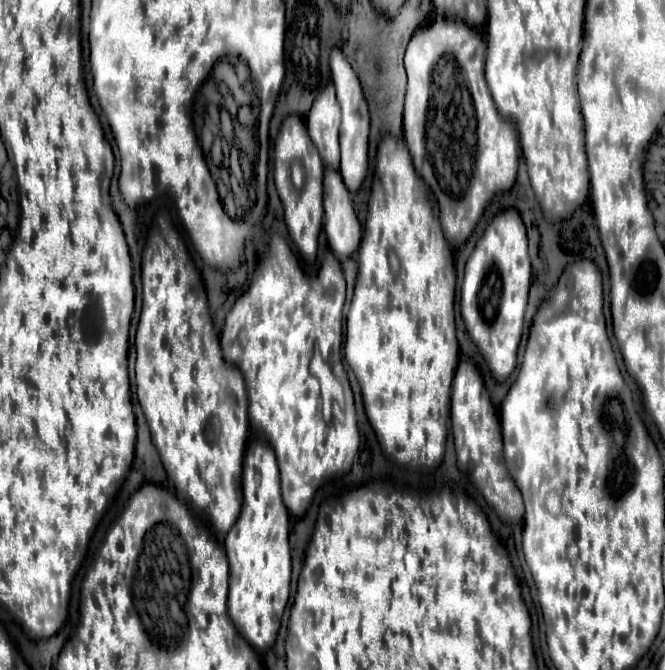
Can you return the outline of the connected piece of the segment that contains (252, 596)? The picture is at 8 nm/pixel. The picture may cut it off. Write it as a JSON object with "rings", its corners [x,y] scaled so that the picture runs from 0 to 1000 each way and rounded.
{"rings":[[[385,657],[373,666],[370,684],[367,684],[367,749],[364,764],[355,776],[355,782],[346,788],[337,806],[337,821],[346,839],[346,884],[343,884],[343,919],[349,931],[355,931],[355,940],[379,967],[388,973],[397,973],[412,964],[421,925],[427,916],[427,907],[436,893],[436,860],[439,860],[439,842],[436,842],[436,815],[433,815],[433,797],[436,797],[436,767],[427,758],[424,740],[421,740],[421,704],[415,699],[415,681],[400,657]]]}

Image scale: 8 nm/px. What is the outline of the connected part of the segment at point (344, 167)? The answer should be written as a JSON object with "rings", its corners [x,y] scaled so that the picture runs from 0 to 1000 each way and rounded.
{"rings":[[[511,72],[499,75],[496,99],[499,99],[499,119],[502,119],[508,155],[514,161],[514,185],[511,185],[514,242],[511,242],[511,260],[514,260],[514,269],[517,269],[520,281],[526,284],[526,290],[535,290],[544,281],[544,272],[547,272],[550,257],[553,257],[553,200],[556,200],[553,155],[547,149],[538,113],[529,104],[529,99],[523,96],[523,90],[517,87],[517,81],[511,78]]]}

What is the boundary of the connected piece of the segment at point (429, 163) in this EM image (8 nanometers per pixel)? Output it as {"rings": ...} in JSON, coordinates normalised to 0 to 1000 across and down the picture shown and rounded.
{"rings":[[[659,27],[650,39],[623,48],[611,72],[611,155],[608,155],[608,209],[620,233],[626,257],[647,278],[662,307],[662,331],[677,367],[695,367],[722,331],[731,307],[749,287],[764,287],[773,278],[779,257],[779,209],[770,182],[758,179],[734,137],[728,119],[731,63],[725,54],[698,39]]]}

